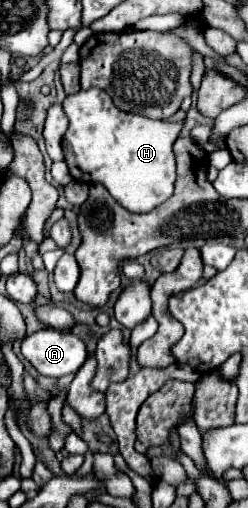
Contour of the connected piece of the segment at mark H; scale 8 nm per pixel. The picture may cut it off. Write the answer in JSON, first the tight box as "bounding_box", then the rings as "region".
{"bounding_box":[62,89,184,213],"region":[[[102,89],[68,95],[64,99],[64,111],[70,119],[70,127],[62,149],[70,175],[76,181],[90,175],[90,183],[102,183],[122,207],[134,213],[148,213],[172,195],[176,179],[172,143],[184,127],[182,121],[154,121],[136,113],[124,113]]]}

